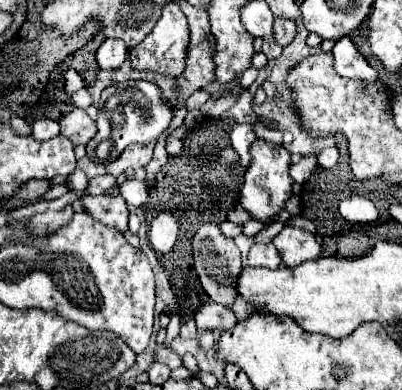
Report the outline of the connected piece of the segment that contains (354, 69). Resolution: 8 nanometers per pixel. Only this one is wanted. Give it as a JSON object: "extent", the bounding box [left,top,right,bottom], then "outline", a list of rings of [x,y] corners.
{"extent":[332,38,378,82],"outline":[[[340,38],[332,50],[334,54],[334,70],[352,80],[364,80],[364,82],[376,82],[378,72],[366,62],[366,58],[356,50],[350,38]]]}

